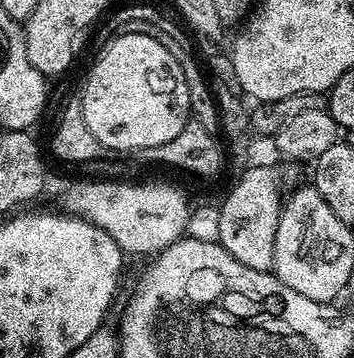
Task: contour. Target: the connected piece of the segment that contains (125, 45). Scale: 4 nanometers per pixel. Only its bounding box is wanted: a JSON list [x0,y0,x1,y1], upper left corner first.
[81,35,193,152]

